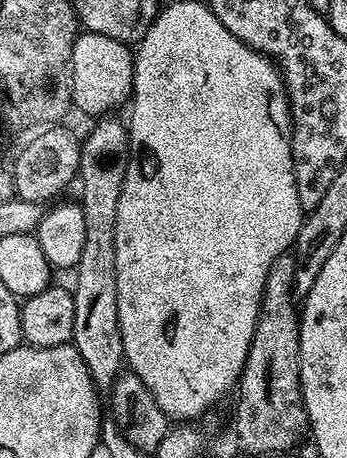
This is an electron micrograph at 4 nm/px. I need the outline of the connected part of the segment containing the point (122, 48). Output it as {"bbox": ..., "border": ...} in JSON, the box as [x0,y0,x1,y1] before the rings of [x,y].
{"bbox":[70,30,135,117],"border":[[[84,30],[76,37],[70,63],[70,90],[74,110],[84,111],[90,117],[101,117],[114,112],[128,102],[133,86],[135,57],[132,48],[122,39],[105,37]]]}

